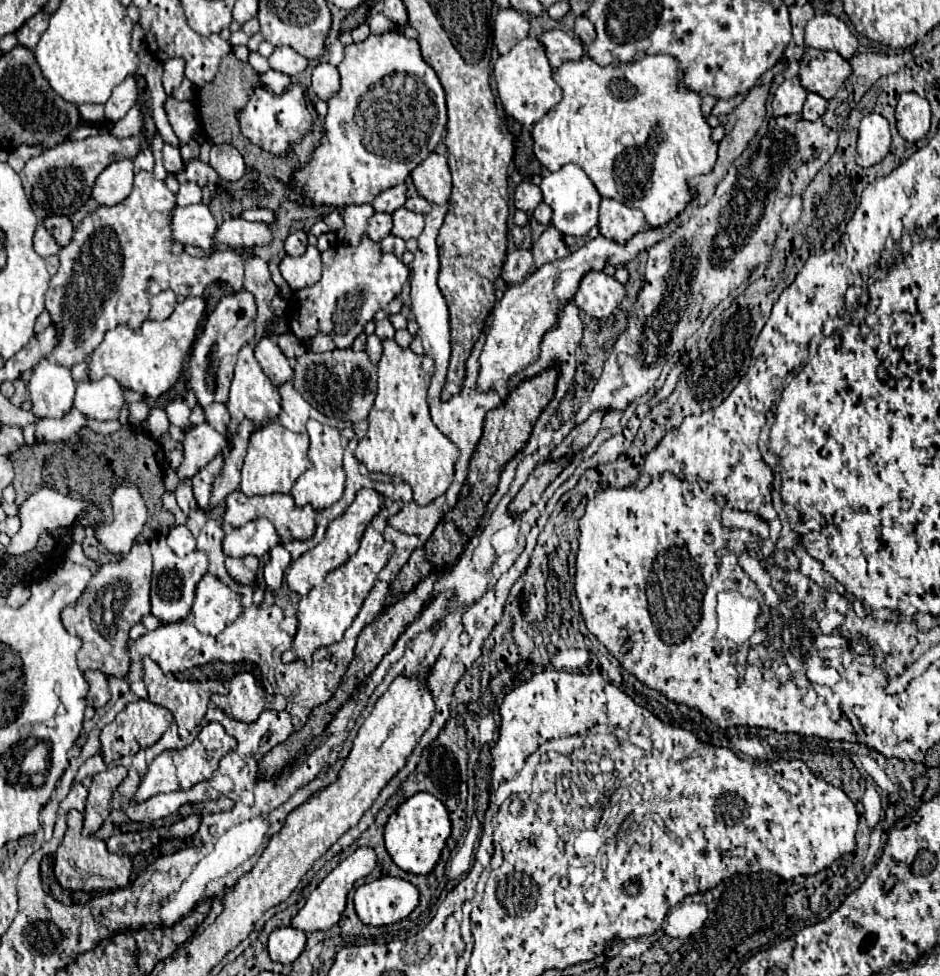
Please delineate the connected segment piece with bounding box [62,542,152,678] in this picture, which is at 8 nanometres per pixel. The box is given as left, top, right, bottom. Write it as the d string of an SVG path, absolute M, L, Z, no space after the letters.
M138 542L118 562L100 566L92 576L88 588L74 604L62 610L62 624L70 634L82 638L82 650L78 652L80 670L102 670L106 676L126 676L128 632L142 616L150 614L150 578L152 578L152 554L148 542Z

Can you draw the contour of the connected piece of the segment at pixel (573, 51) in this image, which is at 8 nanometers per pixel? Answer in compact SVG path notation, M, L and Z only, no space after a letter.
M548 30L540 36L540 42L546 46L550 66L560 68L564 62L578 62L584 58L582 42L570 38L562 30Z

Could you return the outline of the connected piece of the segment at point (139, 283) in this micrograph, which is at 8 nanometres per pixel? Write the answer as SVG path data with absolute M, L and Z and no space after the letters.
M138 172L134 178L132 194L114 206L98 206L96 212L88 214L78 228L74 230L74 236L70 244L62 246L60 268L56 276L50 278L50 286L46 292L46 310L50 312L52 324L60 330L58 346L50 352L50 360L72 368L78 362L84 362L92 350L102 342L106 330L116 328L120 324L138 328L142 322L148 320L150 312L150 300L160 294L162 290L174 290L174 294L182 296L202 296L204 288L214 282L226 282L234 290L242 290L242 278L244 278L244 264L242 256L230 248L216 250L206 256L190 256L186 252L172 254L172 226L170 226L170 214L176 206L176 194L168 190L168 186L162 180L156 180L150 172Z

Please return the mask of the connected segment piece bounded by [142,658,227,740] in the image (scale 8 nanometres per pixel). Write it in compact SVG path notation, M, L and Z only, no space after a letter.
M142 658L142 666L144 666L144 684L148 688L148 698L150 702L158 704L158 706L164 706L172 712L176 724L178 724L178 734L182 740L186 740L190 736L190 732L202 722L204 714L206 714L206 706L208 706L208 700L212 694L227 694L223 683L219 680L208 680L205 682L180 682L175 677L166 678L164 672L160 670L160 666L156 662L152 662L150 658Z

